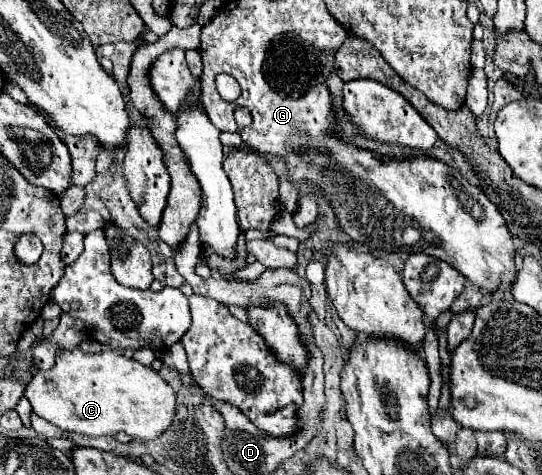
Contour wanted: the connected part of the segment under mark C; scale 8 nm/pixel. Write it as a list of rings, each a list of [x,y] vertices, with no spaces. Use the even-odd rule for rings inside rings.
[[[57,348],[55,352],[55,364],[53,368],[49,370],[37,370],[33,374],[33,378],[29,380],[29,384],[25,386],[25,398],[31,402],[31,408],[37,416],[45,418],[47,422],[59,426],[61,430],[67,430],[67,432],[77,432],[77,434],[85,434],[85,436],[115,436],[117,432],[125,432],[129,434],[131,438],[139,438],[139,440],[149,440],[149,438],[157,438],[161,432],[165,432],[169,426],[171,426],[171,420],[175,416],[175,392],[173,388],[153,370],[153,368],[147,368],[143,364],[139,364],[137,360],[133,358],[127,358],[125,354],[119,354],[117,350],[103,350],[99,354],[85,354],[81,352],[79,348],[75,350],[65,350],[65,348]]]

